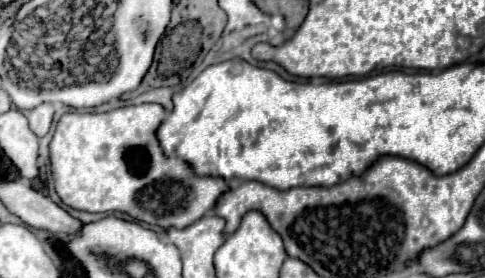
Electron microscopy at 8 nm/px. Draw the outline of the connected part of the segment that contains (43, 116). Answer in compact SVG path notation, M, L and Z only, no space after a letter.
M40 104L28 112L28 124L36 136L46 136L50 130L54 118L54 106L52 104Z

